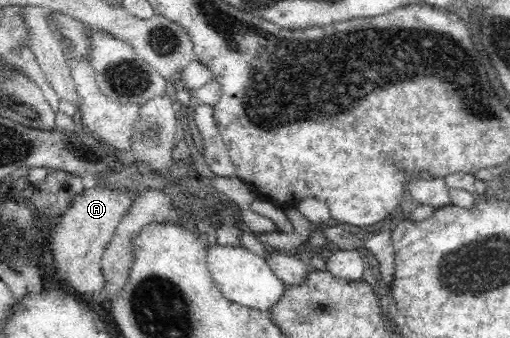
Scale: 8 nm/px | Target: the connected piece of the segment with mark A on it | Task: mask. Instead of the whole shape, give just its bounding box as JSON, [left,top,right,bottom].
[46,184,134,299]

